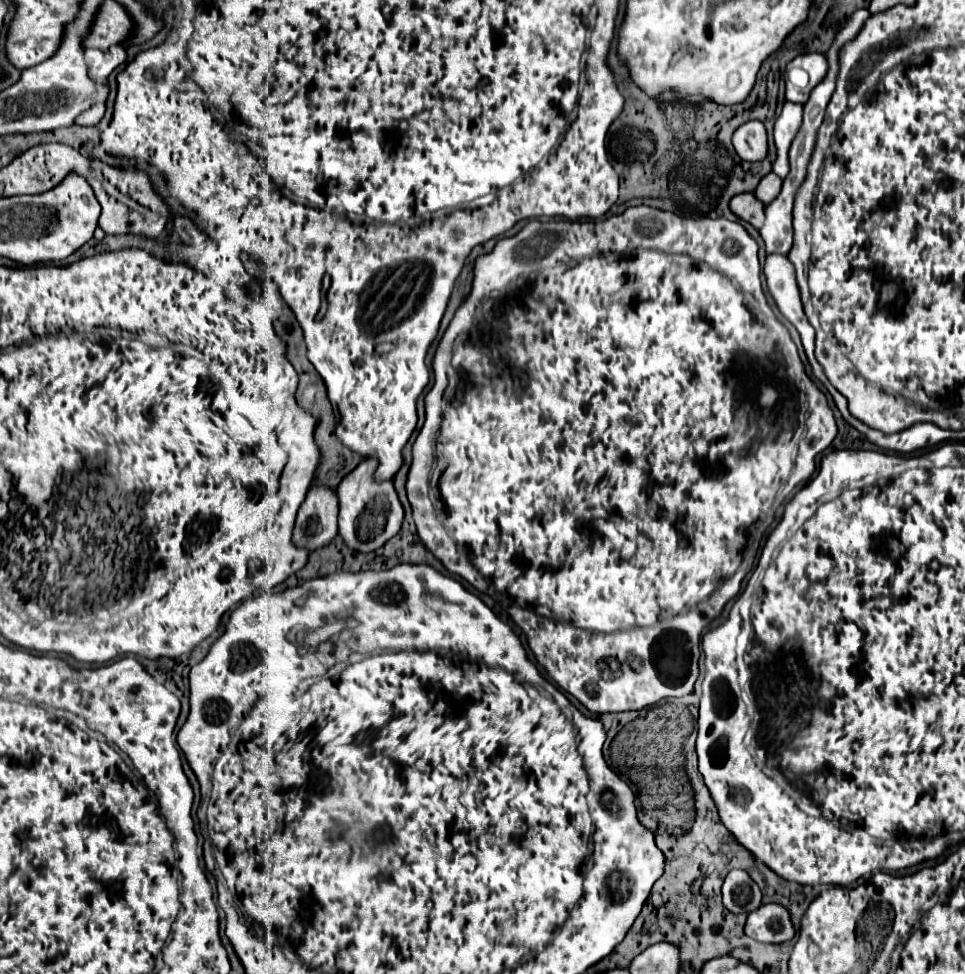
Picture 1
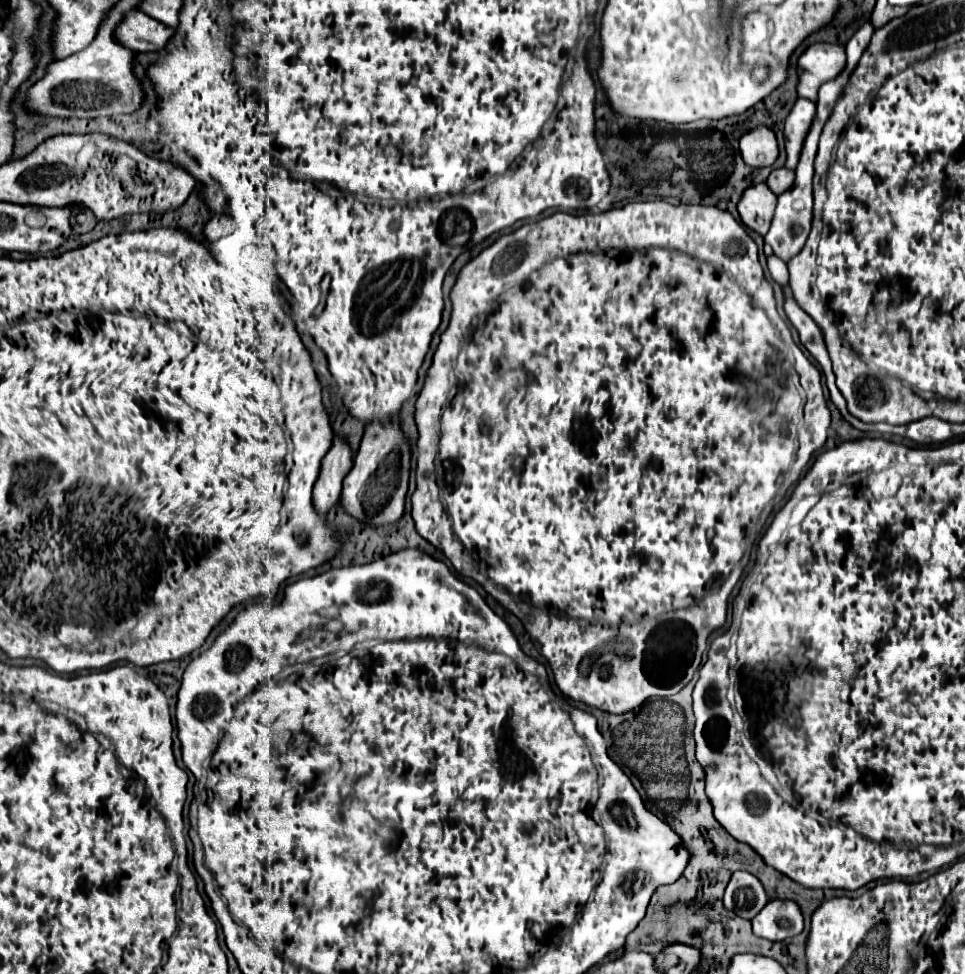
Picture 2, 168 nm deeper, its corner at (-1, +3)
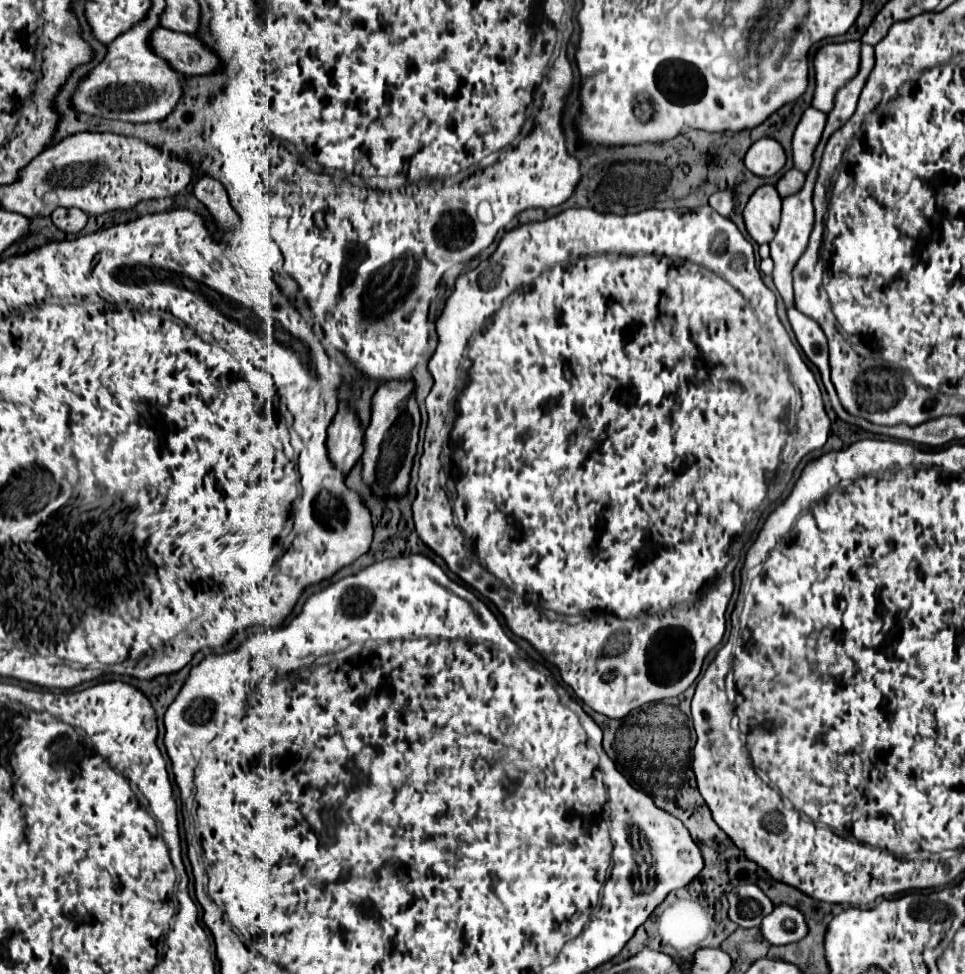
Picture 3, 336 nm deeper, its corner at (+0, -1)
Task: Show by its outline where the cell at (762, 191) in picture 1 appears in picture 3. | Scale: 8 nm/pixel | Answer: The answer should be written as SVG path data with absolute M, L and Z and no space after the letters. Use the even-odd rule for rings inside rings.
M791 168L789 172L785 172L785 174L779 178L779 182L775 184L775 188L777 188L779 196L785 198L785 196L797 192L797 190L803 186L803 180L805 180L805 174L799 172L797 168Z

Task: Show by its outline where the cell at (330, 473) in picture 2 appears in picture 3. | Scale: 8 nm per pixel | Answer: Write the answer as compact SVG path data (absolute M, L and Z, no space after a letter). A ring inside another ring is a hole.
M339 404L333 424L329 426L327 452L341 476L347 476L363 454L363 432L359 428L359 420L355 420L355 416L351 416L343 404Z

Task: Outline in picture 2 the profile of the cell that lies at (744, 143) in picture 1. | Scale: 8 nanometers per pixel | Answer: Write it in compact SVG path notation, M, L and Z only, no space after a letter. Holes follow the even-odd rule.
M758 126L740 138L740 152L748 166L764 168L772 166L778 158L776 134L768 126Z

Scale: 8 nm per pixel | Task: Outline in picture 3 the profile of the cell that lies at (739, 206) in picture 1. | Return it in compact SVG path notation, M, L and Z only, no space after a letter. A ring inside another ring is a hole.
M771 184L759 186L751 194L743 210L743 220L749 236L757 244L769 242L779 226L779 214L781 214L781 196L777 194L775 186Z

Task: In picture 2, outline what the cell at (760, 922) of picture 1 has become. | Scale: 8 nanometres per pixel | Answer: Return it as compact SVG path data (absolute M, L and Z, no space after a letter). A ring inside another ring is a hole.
M770 900L752 920L754 934L766 940L786 940L804 930L804 918L796 902Z

